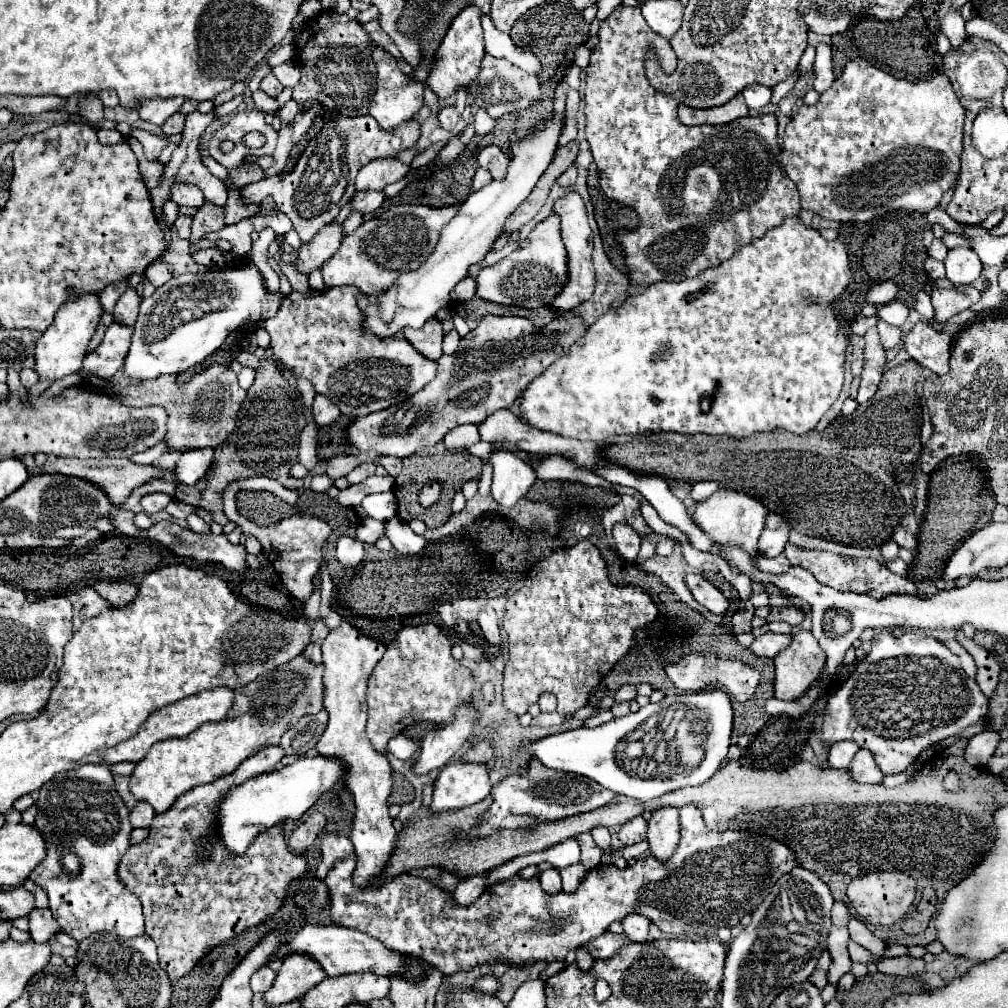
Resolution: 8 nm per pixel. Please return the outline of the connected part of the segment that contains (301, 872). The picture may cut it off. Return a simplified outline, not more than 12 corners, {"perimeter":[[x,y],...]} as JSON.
{"perimeter":[[264,747],[180,795],[120,861],[172,983],[276,913],[308,859],[284,821],[230,857],[230,787]]}

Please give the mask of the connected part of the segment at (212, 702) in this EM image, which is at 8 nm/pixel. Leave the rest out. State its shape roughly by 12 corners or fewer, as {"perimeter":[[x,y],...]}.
{"perimeter":[[208,689],[160,709],[106,763],[138,763],[156,741],[226,719],[234,689]]}

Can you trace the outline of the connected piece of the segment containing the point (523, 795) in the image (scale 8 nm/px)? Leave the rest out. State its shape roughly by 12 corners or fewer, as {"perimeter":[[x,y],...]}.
{"perimeter":[[528,763],[492,789],[472,831],[488,837],[594,811],[616,797],[582,775]]}

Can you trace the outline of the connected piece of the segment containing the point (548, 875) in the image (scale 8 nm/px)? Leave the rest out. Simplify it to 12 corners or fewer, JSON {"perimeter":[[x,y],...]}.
{"perimeter":[[558,869],[540,873],[540,885],[546,893],[562,891]]}

